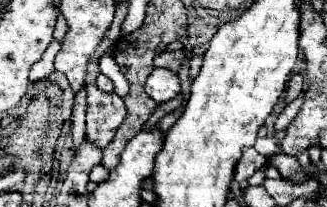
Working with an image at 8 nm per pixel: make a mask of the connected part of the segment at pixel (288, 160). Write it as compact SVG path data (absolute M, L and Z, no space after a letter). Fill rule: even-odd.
M274 155L272 157L272 165L282 173L284 179L290 179L294 183L304 181L306 177L302 175L302 167L296 161L296 157L286 157L286 155Z

